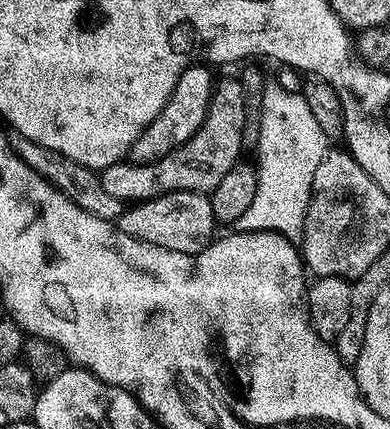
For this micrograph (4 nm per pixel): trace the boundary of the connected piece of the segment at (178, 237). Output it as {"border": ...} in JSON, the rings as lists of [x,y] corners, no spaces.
{"border":[[[175,191],[160,195],[156,199],[146,199],[129,206],[120,215],[118,225],[126,237],[170,249],[174,253],[198,253],[206,249],[214,238],[212,230],[218,227],[212,212],[212,200],[198,191]]]}

